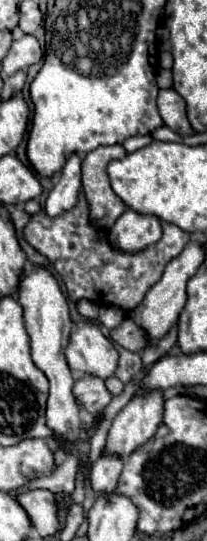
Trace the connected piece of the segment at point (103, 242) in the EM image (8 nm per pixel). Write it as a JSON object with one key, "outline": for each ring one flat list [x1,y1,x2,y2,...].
{"outline":[[79,193,77,205,57,217,49,217,45,211,33,215,25,227,25,239,51,261,55,273,67,285,67,293,73,301,89,299,97,305,133,311,143,301,147,289,161,279,165,265,185,249,191,233,179,229,177,225,163,223,163,237,157,243,135,253,113,249,107,233,89,223,87,199]]}

